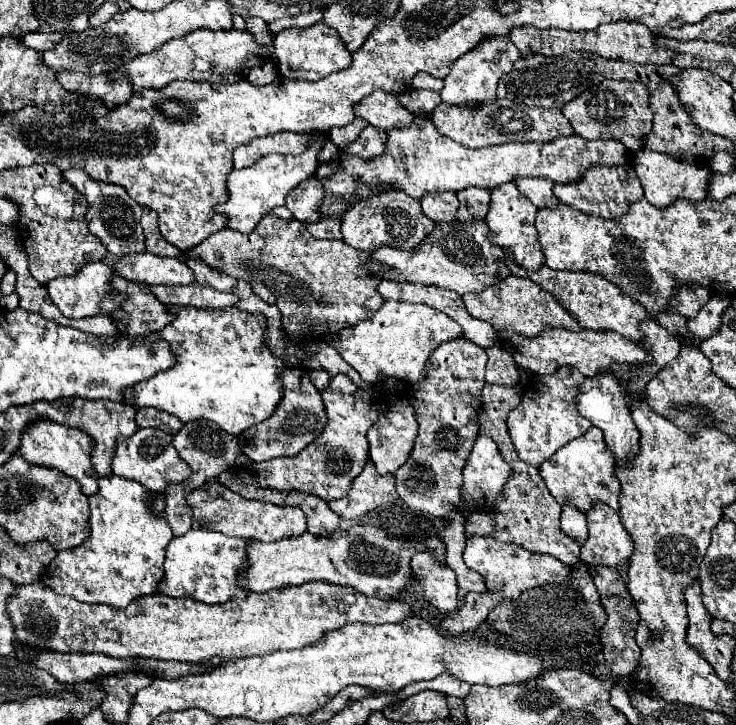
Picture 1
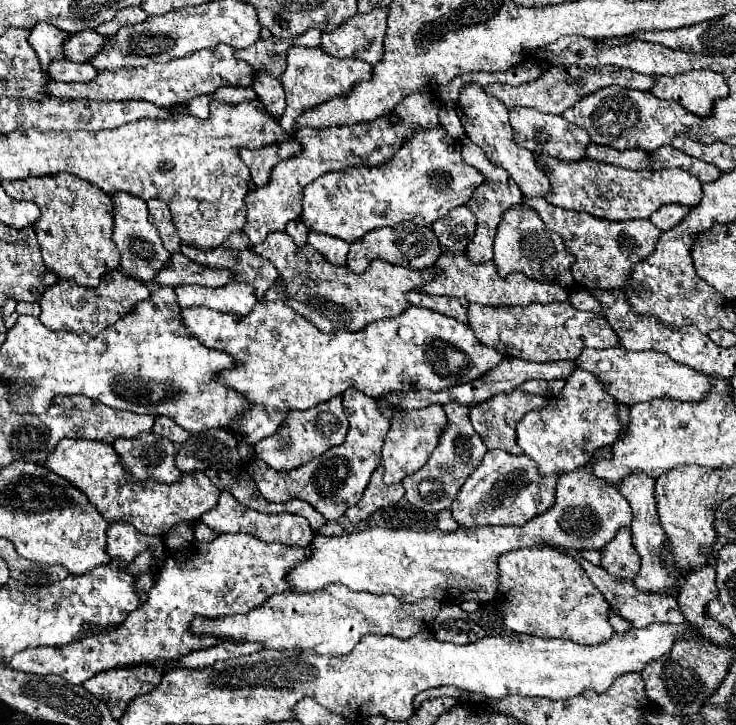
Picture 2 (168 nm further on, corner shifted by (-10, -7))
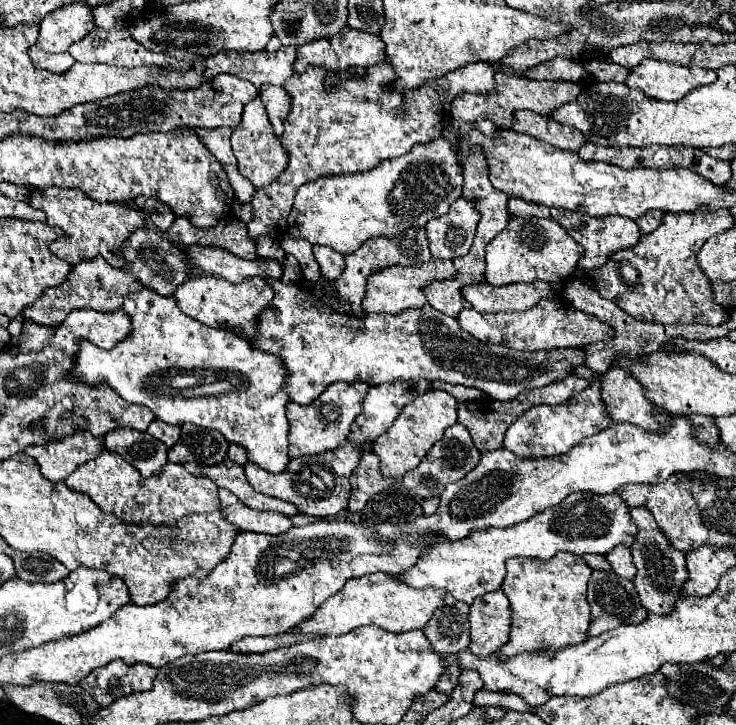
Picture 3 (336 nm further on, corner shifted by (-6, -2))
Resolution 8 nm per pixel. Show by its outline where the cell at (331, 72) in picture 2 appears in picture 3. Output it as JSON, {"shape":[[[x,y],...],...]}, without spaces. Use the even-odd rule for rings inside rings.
{"shape":[[[387,61],[377,63],[373,67],[367,67],[367,75],[363,79],[351,79],[345,83],[339,83],[335,91],[325,89],[325,75],[327,71],[321,67],[309,67],[307,75],[293,75],[287,83],[285,89],[289,91],[293,99],[293,109],[289,117],[285,119],[285,133],[281,135],[283,147],[289,147],[289,167],[285,173],[275,179],[269,187],[257,189],[253,195],[253,211],[255,217],[247,225],[249,237],[255,239],[259,235],[271,235],[275,239],[281,239],[287,227],[287,217],[293,207],[293,199],[297,193],[297,187],[315,181],[319,177],[331,177],[331,175],[341,175],[341,173],[363,173],[373,167],[377,167],[385,159],[395,159],[399,155],[405,155],[413,149],[417,143],[431,143],[435,141],[443,127],[449,123],[449,107],[451,101],[461,95],[461,93],[487,93],[493,91],[495,87],[495,71],[491,63],[471,63],[471,67],[463,67],[459,71],[451,71],[451,75],[443,75],[435,81],[427,81],[423,87],[411,89],[411,91],[395,91],[395,73],[393,67],[389,67]]]}

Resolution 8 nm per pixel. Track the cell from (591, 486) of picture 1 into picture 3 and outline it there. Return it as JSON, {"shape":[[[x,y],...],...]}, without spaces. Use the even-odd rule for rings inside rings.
{"shape":[[[571,493],[567,499],[563,499],[563,503],[549,507],[547,511],[507,529],[477,531],[461,541],[435,537],[433,545],[419,557],[417,565],[407,573],[401,573],[399,579],[417,589],[447,589],[457,601],[471,605],[477,595],[497,591],[501,587],[505,579],[507,557],[551,559],[559,551],[567,551],[573,555],[607,555],[617,545],[631,547],[635,543],[635,535],[637,527],[635,523],[631,523],[629,507],[619,495]]]}

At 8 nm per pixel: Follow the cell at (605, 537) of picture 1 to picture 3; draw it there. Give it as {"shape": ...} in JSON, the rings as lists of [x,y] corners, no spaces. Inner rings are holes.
{"shape":[[[615,547],[615,551],[611,551],[611,553],[607,555],[607,559],[609,559],[609,563],[611,563],[611,569],[613,569],[617,575],[621,575],[621,577],[625,577],[625,579],[633,579],[633,577],[635,577],[637,569],[635,569],[635,565],[633,565],[631,551],[629,551],[627,547]]]}

